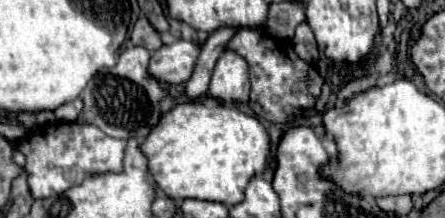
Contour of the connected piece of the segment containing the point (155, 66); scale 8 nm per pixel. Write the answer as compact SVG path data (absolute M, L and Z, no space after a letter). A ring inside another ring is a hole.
M187 40L161 46L149 60L149 76L167 84L183 84L189 80L197 56L199 46Z

